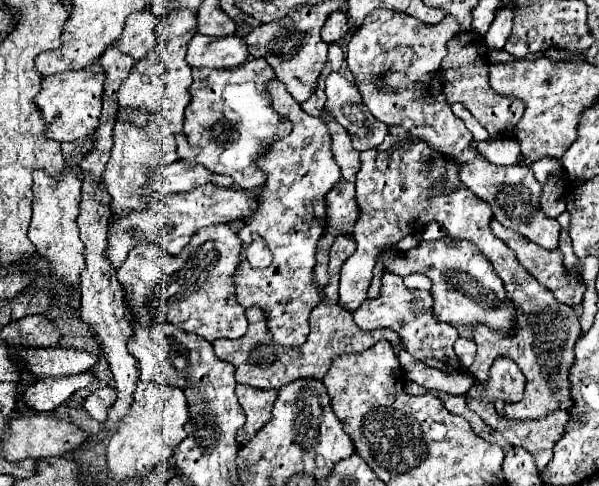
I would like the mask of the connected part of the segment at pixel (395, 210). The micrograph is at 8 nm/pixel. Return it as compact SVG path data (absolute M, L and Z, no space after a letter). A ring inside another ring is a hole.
M390 128L390 134L396 138L396 146L382 154L360 154L362 168L356 176L356 202L360 208L360 218L354 232L358 248L344 262L344 268L340 272L340 306L348 312L356 312L356 308L360 308L360 304L366 300L366 292L372 280L372 268L382 246L394 244L398 238L406 236L410 228L424 226L434 220L446 226L450 236L470 240L484 252L484 256L492 262L494 272L504 282L508 300L512 300L516 308L516 324L512 332L496 332L484 324L472 326L472 340L478 346L478 354L468 372L476 376L478 382L484 382L498 356L512 358L528 380L524 398L518 404L498 402L498 414L516 420L532 420L554 410L570 408L572 398L568 372L574 360L574 344L580 338L580 322L576 312L572 310L572 306L558 302L548 288L544 288L518 264L514 250L510 250L508 244L492 234L490 220L494 216L488 202L474 196L466 186L450 192L432 190L436 182L444 182L444 154L432 150L432 146L424 144L424 140L420 140L418 136L412 136L406 128ZM400 142L406 142L406 146L400 146Z

